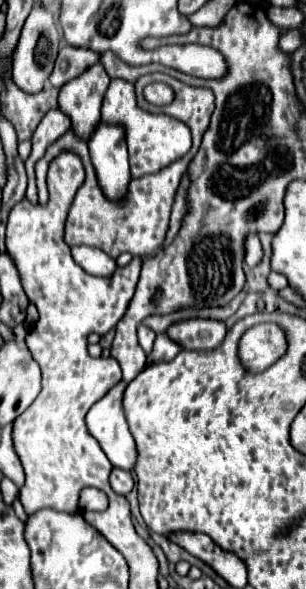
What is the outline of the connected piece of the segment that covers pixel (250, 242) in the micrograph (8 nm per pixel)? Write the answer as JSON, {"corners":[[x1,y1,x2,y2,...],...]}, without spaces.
{"corners":[[248,234,244,240,244,262,254,268,262,258,262,246,256,234]]}

